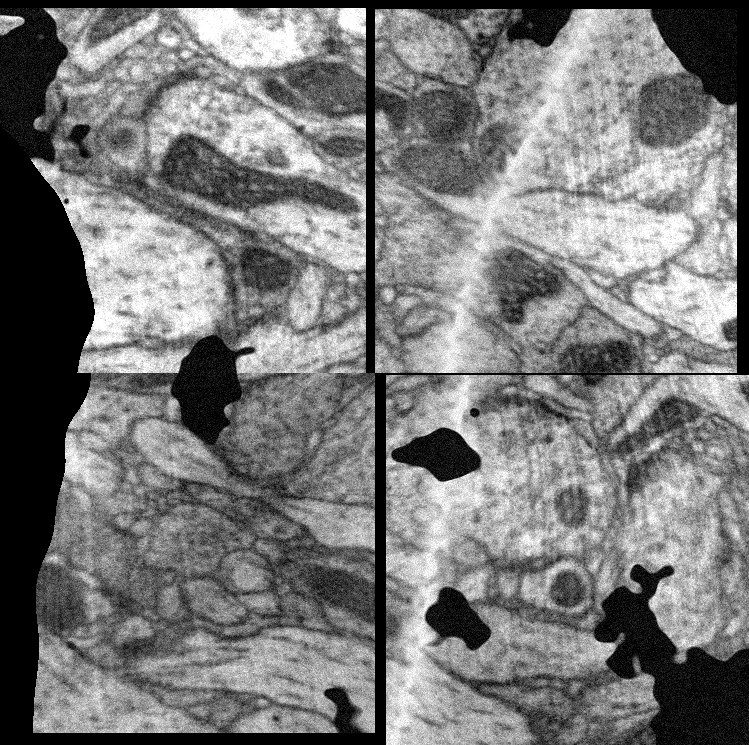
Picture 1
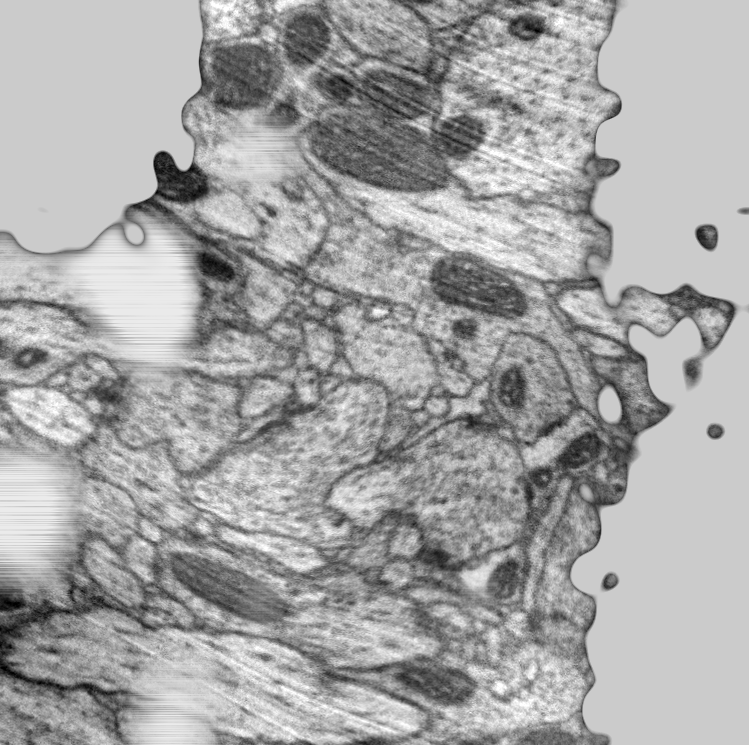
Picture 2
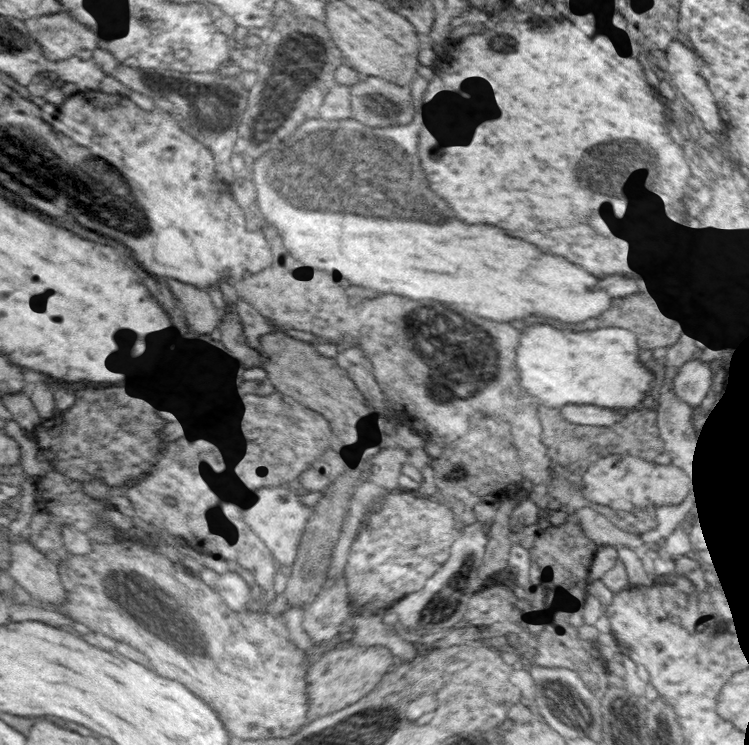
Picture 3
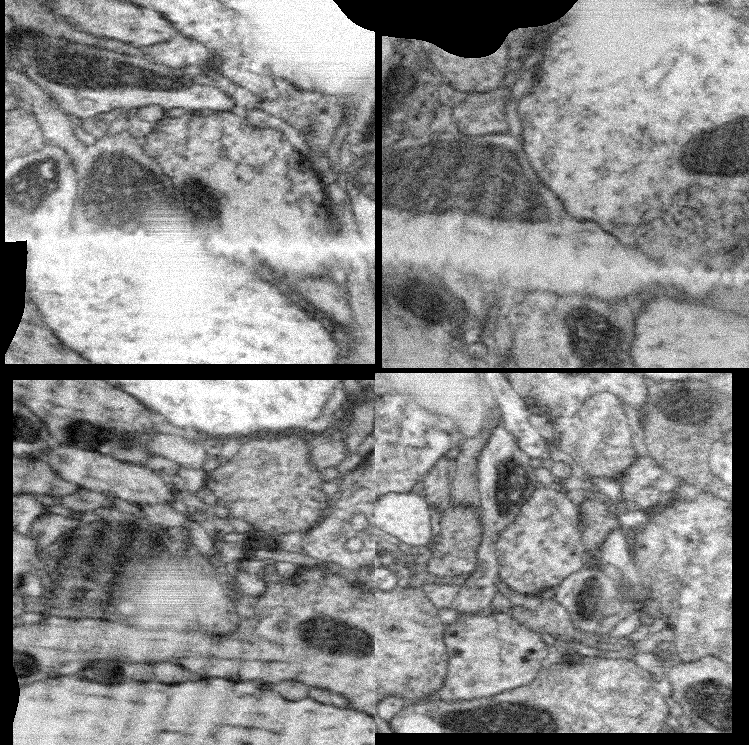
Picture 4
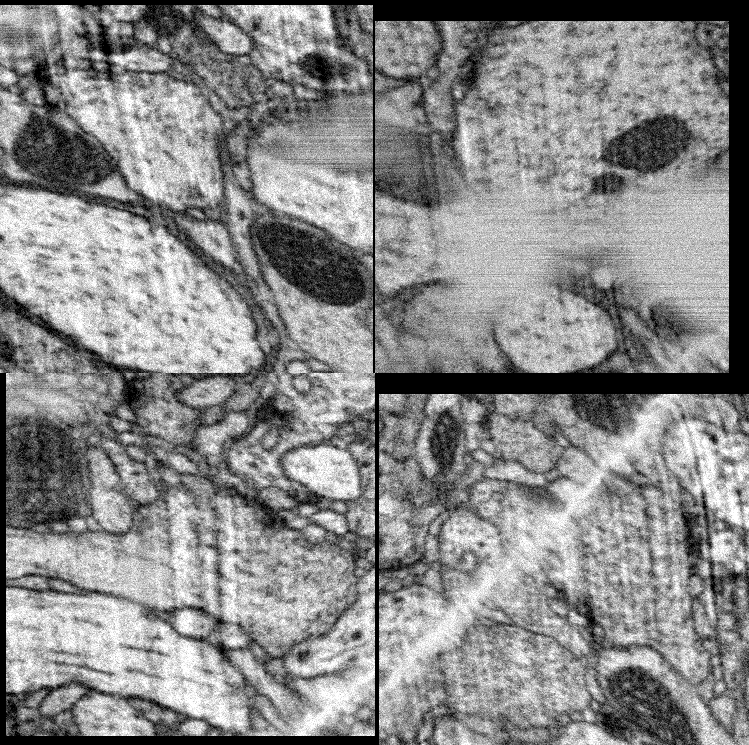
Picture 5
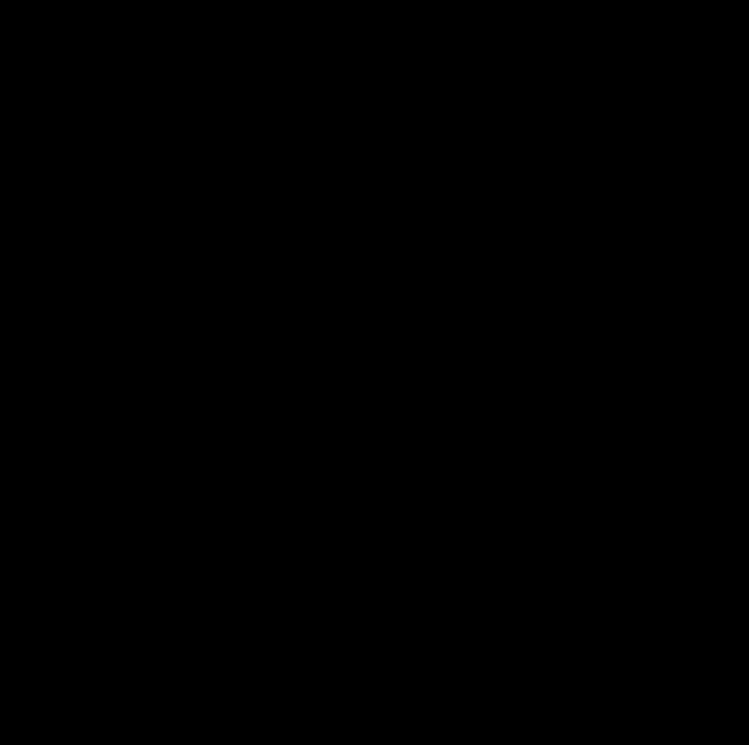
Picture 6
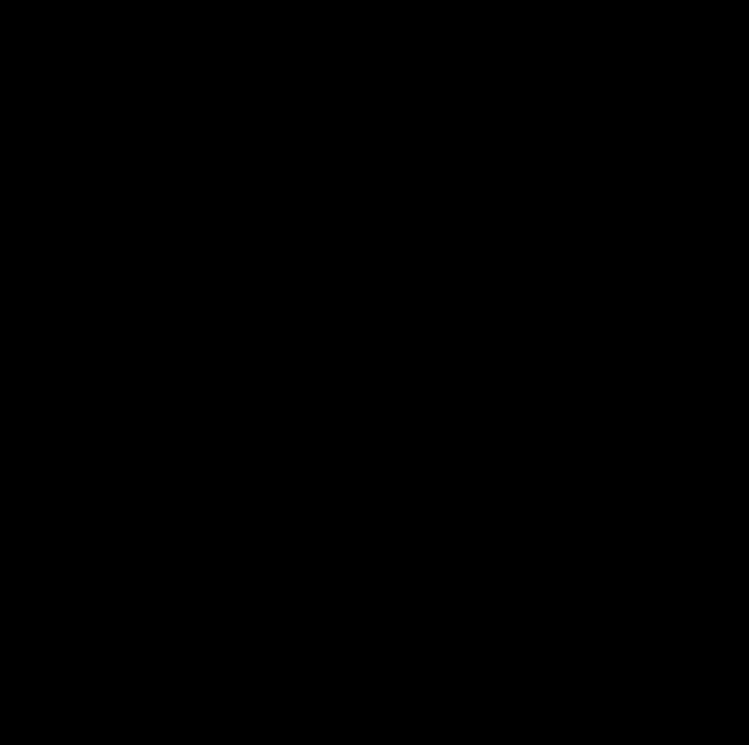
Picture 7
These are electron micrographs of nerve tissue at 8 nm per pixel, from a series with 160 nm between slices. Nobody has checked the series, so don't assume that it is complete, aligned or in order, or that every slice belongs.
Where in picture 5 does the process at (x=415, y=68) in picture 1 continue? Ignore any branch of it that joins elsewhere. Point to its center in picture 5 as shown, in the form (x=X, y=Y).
(x=394, y=38)

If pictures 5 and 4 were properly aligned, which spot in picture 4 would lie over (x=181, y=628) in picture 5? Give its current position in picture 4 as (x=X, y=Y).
(x=297, y=698)

